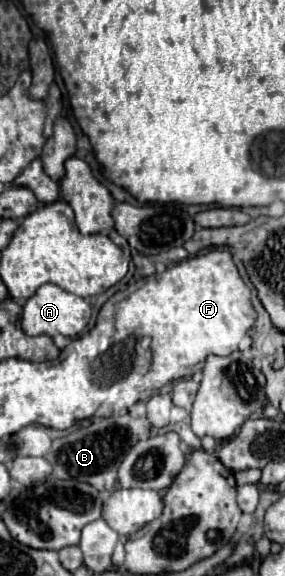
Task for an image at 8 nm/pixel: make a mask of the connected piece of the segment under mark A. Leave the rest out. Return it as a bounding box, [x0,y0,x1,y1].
[22,284,90,336]

